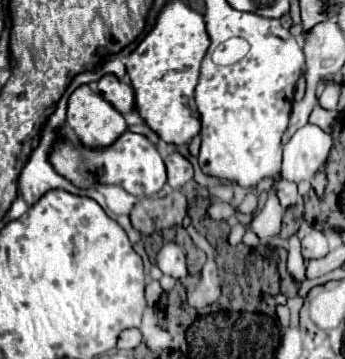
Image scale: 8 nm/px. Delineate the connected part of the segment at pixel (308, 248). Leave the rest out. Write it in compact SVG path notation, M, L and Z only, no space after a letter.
M312 230L310 234L306 234L302 238L302 256L304 256L304 260L322 258L326 254L328 254L328 240L326 240L324 232Z

